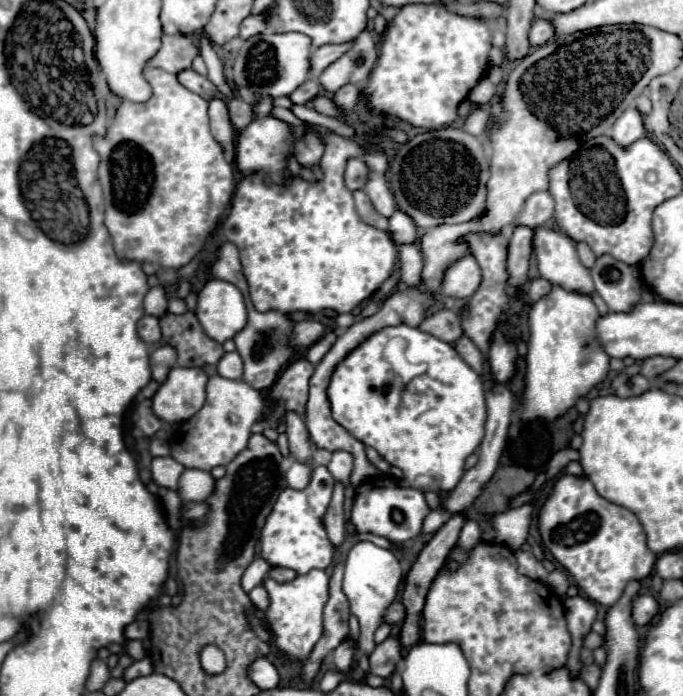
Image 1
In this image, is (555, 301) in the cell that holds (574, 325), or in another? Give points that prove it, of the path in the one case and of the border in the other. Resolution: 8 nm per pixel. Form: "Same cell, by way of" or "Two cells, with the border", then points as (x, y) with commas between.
Same cell, by way of (574, 321)

